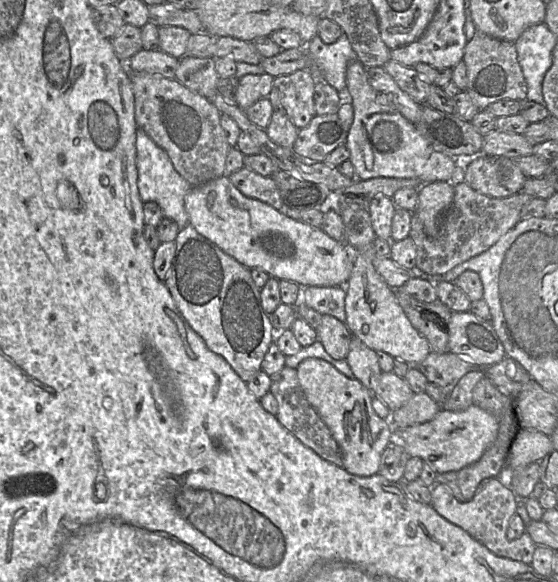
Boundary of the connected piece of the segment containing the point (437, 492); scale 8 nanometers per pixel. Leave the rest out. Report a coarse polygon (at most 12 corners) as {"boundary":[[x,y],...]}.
{"boundary":[[503,480],[483,482],[458,501],[428,486],[431,505],[493,554],[531,564],[536,544],[525,531],[507,538],[517,496]]}

